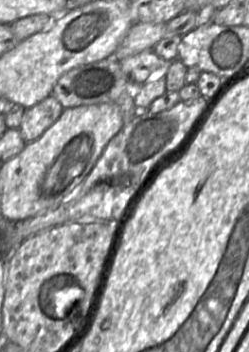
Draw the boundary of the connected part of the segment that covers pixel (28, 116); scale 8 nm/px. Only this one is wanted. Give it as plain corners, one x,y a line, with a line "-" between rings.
52,95
25,109
18,127
25,143
39,138
59,118
63,109
62,105

